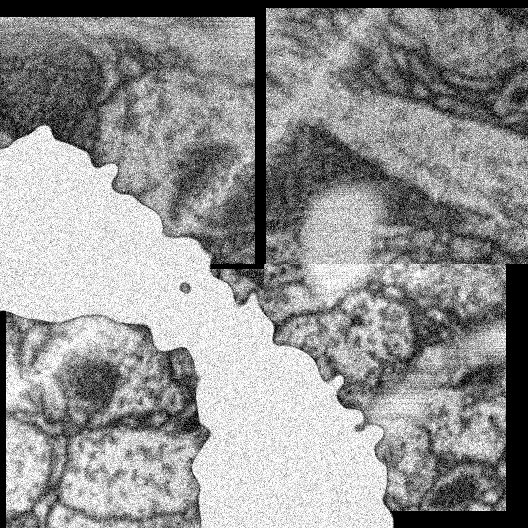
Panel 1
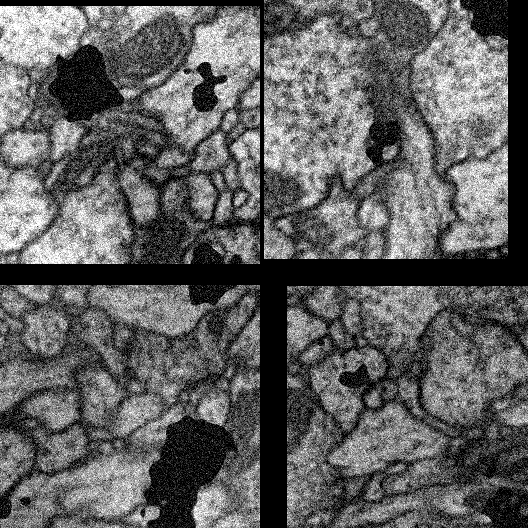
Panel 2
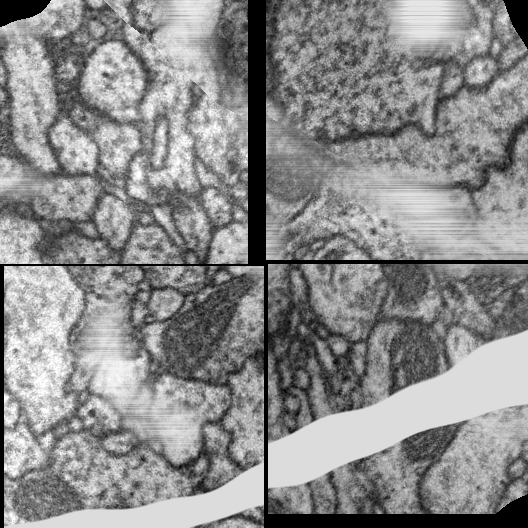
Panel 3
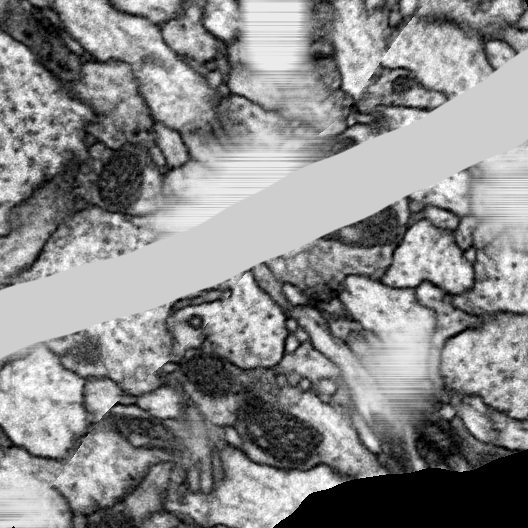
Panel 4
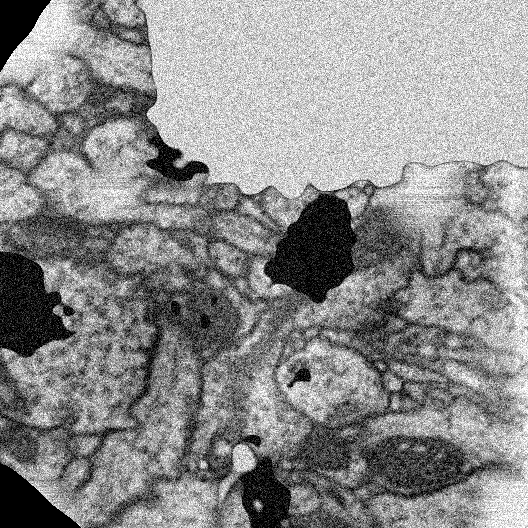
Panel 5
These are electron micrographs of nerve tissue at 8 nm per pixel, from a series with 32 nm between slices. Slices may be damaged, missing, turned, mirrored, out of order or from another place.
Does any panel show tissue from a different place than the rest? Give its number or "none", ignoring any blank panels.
1

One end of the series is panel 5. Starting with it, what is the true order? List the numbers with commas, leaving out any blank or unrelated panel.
5, 3, 4, 2

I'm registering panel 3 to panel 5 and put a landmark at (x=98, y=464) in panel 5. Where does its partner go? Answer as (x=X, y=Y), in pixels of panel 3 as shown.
(x=470, y=94)

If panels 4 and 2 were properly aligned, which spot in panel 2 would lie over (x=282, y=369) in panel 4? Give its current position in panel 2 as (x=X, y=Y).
(x=94, y=18)

